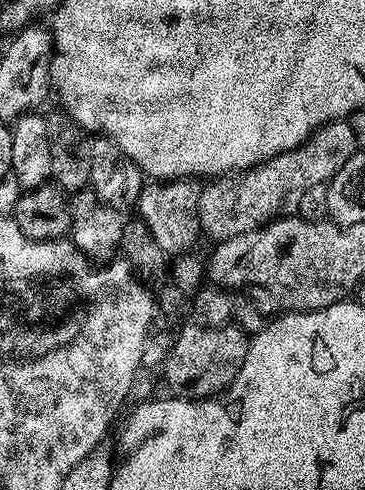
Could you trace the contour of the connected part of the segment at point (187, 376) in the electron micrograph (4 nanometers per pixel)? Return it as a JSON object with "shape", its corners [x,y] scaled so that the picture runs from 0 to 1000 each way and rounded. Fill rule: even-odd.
{"shape":[[[641,659],[586,667],[521,661],[504,667],[493,688],[477,690],[441,759],[458,767],[458,786],[468,792],[460,796],[471,804],[526,814],[586,810],[638,782],[660,741],[671,741],[682,684]]]}

